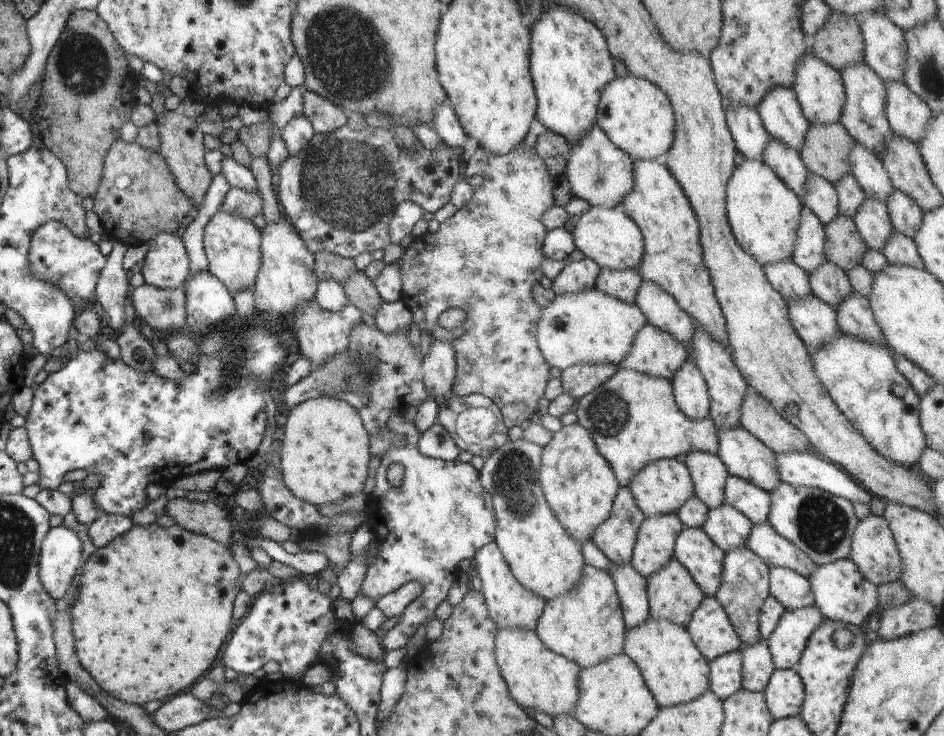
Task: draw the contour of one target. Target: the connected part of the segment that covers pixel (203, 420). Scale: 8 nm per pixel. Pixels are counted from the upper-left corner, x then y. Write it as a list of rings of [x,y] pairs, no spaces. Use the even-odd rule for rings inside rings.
[[[260,316],[253,321],[244,320],[240,326],[210,326],[204,336],[197,336],[199,342],[198,356],[196,356],[196,370],[192,374],[185,373],[180,382],[173,383],[172,380],[162,378],[152,372],[136,372],[132,366],[128,366],[123,360],[112,360],[104,351],[98,347],[91,350],[80,350],[70,357],[66,366],[60,368],[57,372],[47,373],[46,379],[36,386],[34,391],[34,400],[28,410],[24,427],[28,430],[29,442],[33,448],[33,458],[39,464],[40,479],[36,484],[42,489],[56,490],[65,474],[72,470],[88,470],[92,468],[96,476],[100,476],[100,486],[94,492],[93,498],[100,512],[105,514],[118,514],[131,518],[138,510],[142,510],[146,505],[146,486],[148,484],[161,484],[168,486],[177,478],[182,476],[192,476],[199,472],[208,472],[208,470],[226,469],[232,464],[252,463],[255,461],[255,454],[262,442],[264,432],[266,432],[267,417],[265,413],[266,400],[264,400],[264,390],[269,388],[276,372],[282,368],[284,360],[287,357],[287,351],[284,345],[278,340],[275,330],[270,328],[266,318]]]

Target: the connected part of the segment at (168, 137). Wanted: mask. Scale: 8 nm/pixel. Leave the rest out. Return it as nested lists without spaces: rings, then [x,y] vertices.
[[[167,110],[157,122],[160,136],[159,153],[174,175],[176,186],[182,190],[182,194],[186,194],[194,202],[194,209],[200,210],[200,204],[210,188],[213,177],[205,163],[207,150],[204,148],[202,134],[197,126],[198,120],[186,117],[181,110]]]

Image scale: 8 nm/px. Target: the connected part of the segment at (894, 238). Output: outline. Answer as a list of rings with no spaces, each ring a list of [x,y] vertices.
[[[892,232],[890,240],[884,244],[884,248],[881,251],[887,262],[894,264],[894,266],[925,268],[915,242],[910,238],[906,238],[904,234],[900,234],[900,232]]]

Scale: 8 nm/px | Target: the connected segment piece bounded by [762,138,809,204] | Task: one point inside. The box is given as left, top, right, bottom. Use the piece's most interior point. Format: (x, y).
(786, 163)

